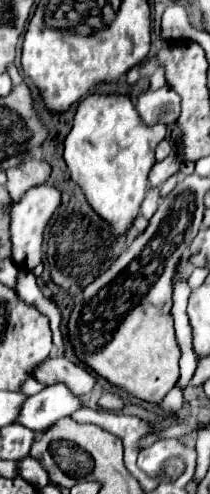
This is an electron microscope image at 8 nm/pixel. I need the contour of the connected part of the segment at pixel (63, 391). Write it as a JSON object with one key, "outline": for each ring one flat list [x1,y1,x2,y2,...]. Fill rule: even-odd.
{"outline":[[51,384,47,390,27,398,19,414,19,424,39,432,55,424,59,418,71,416,81,406,83,406,81,398,77,394,71,394,67,386]]}

